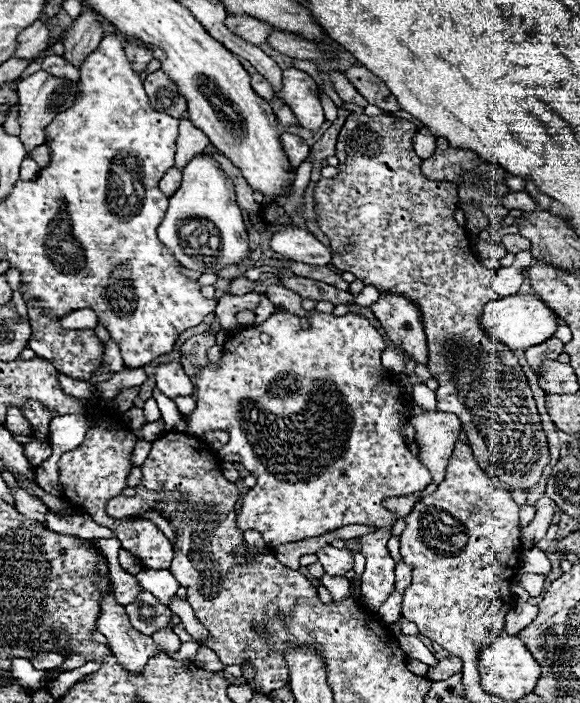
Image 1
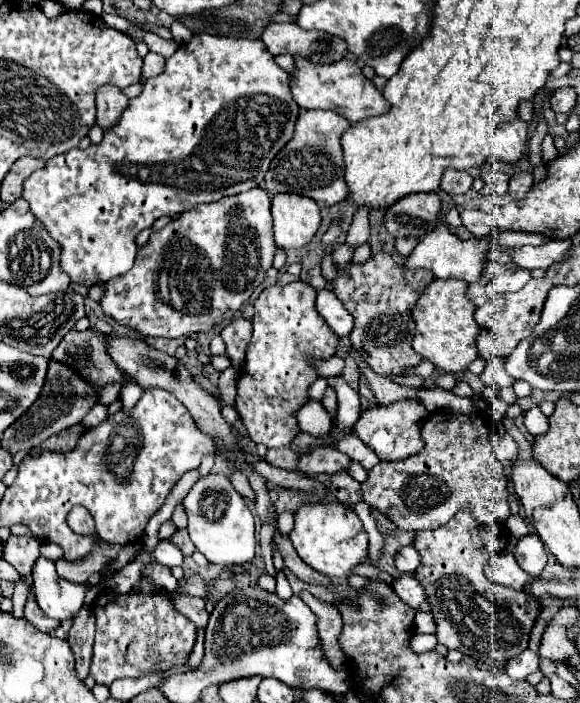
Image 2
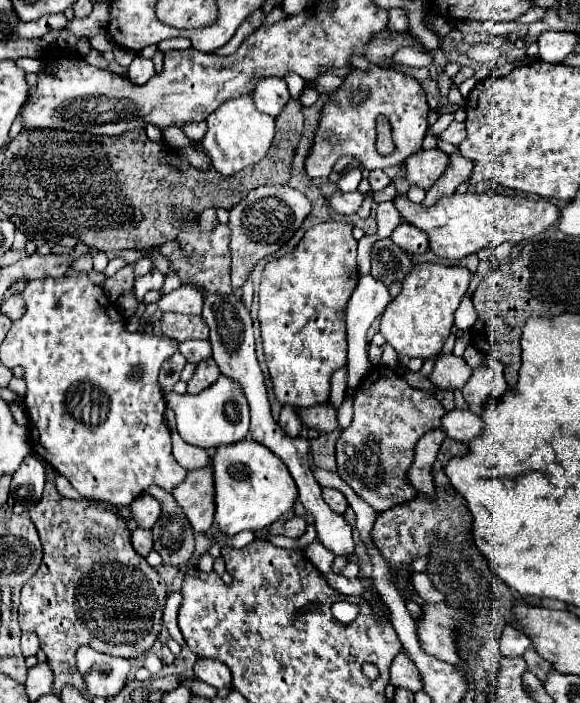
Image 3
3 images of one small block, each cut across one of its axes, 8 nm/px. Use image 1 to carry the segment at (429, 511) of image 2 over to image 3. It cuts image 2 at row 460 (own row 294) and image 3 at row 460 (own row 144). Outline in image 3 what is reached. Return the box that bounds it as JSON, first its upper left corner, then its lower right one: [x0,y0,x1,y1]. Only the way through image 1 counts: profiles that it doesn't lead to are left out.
[336,366,446,512]

